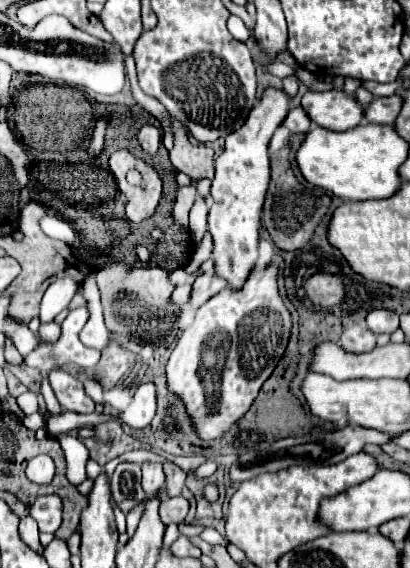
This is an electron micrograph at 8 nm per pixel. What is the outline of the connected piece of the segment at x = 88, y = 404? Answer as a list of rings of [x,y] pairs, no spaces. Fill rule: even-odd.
[[[54,370],[50,372],[50,386],[64,410],[80,414],[94,412],[96,402],[84,392],[84,384],[80,378],[74,378],[64,370]]]

